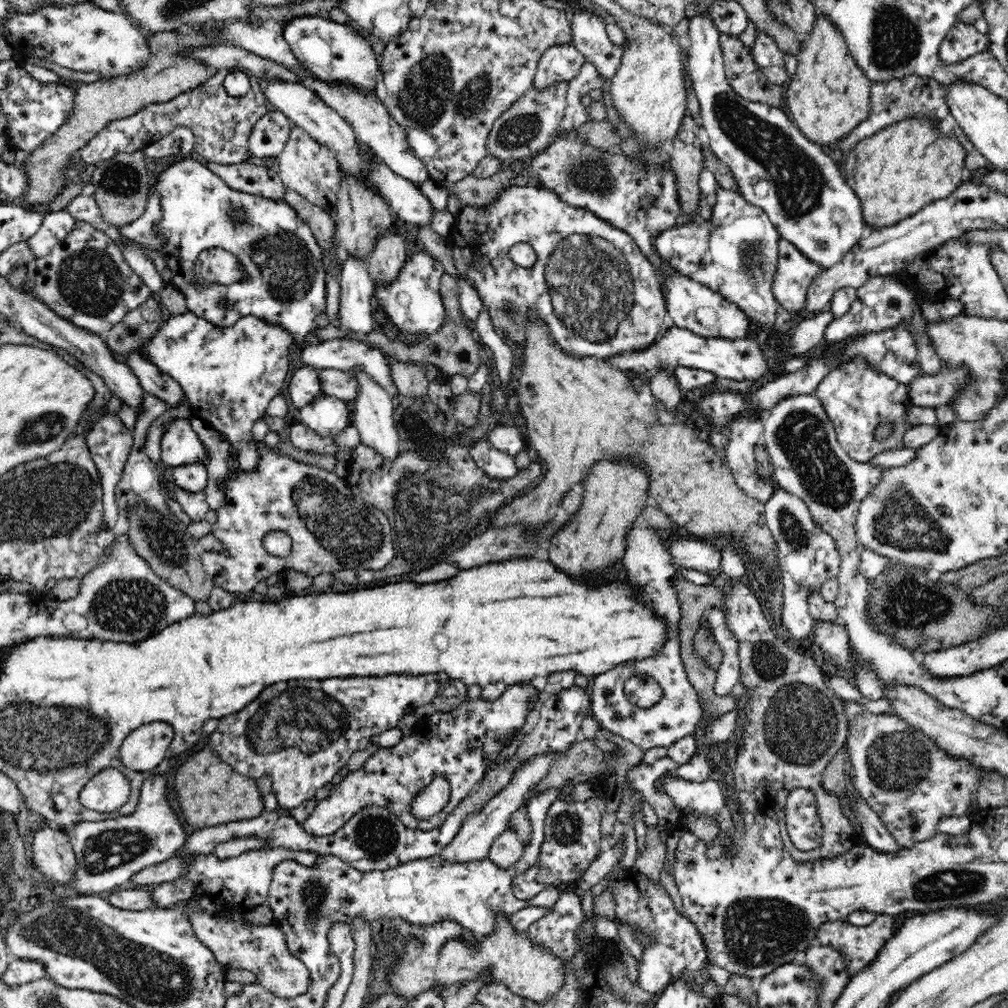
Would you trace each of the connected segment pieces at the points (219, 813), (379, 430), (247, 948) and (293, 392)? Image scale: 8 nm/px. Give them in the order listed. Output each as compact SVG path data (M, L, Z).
M209 746L188 757L180 765L172 780L171 790L176 792L176 800L186 822L198 829L253 819L264 812L263 797L255 779L236 772L228 761L222 759L220 753L214 752Z
M348 372L358 385L357 397L354 400L354 410L351 411L352 424L356 426L361 436L361 443L370 447L376 453L384 456L390 464L400 456L400 437L393 419L393 399L386 390L377 386L369 376L363 372Z
M215 913L190 914L198 941L202 941L217 958L218 964L231 969L244 969L256 975L259 984L274 994L276 999L296 999L305 994L314 980L302 960L294 957L286 934L276 925L256 925L230 920Z
M302 366L294 370L288 382L288 394L296 408L310 404L321 392L321 377L318 370Z

